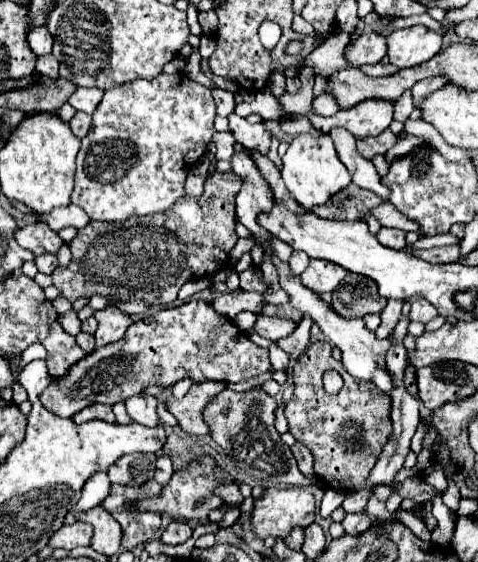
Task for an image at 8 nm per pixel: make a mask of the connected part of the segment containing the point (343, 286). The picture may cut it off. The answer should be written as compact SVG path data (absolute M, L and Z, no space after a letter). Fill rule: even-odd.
M346 274L346 278L332 292L332 310L342 318L362 318L384 310L386 300L380 298L376 282L360 274Z

